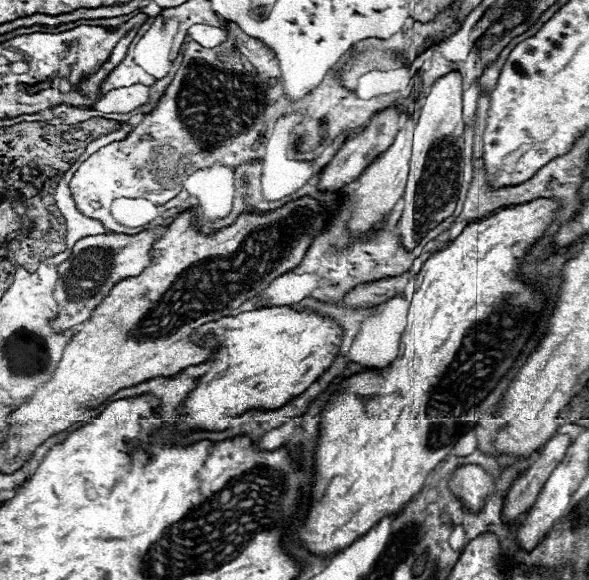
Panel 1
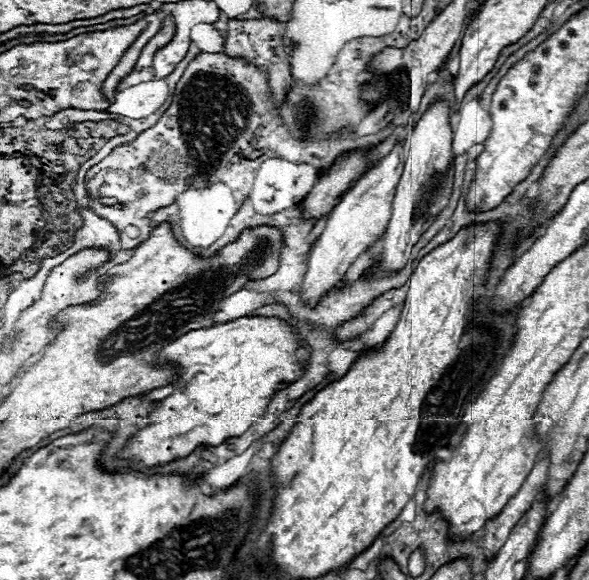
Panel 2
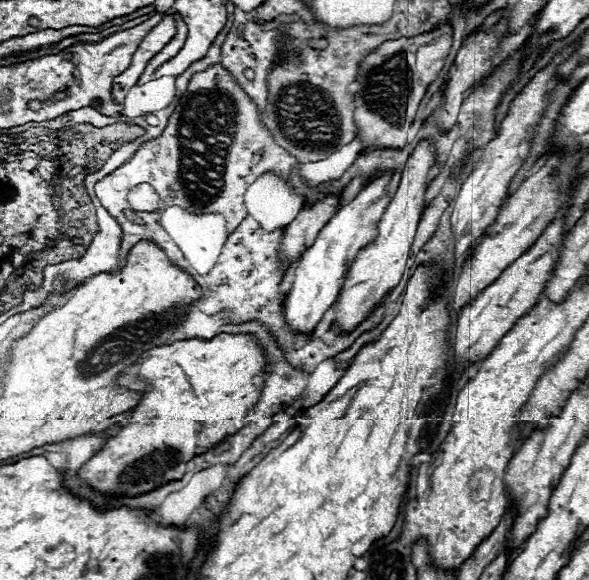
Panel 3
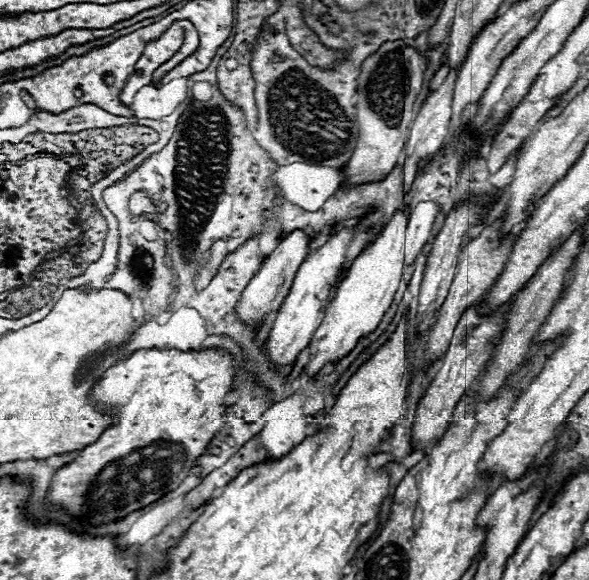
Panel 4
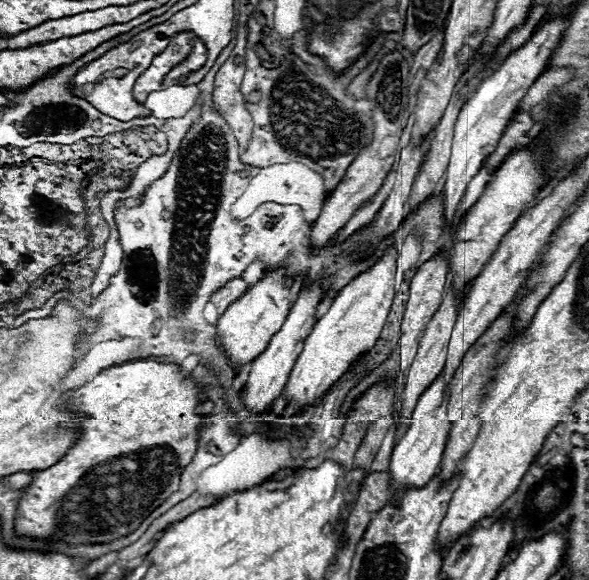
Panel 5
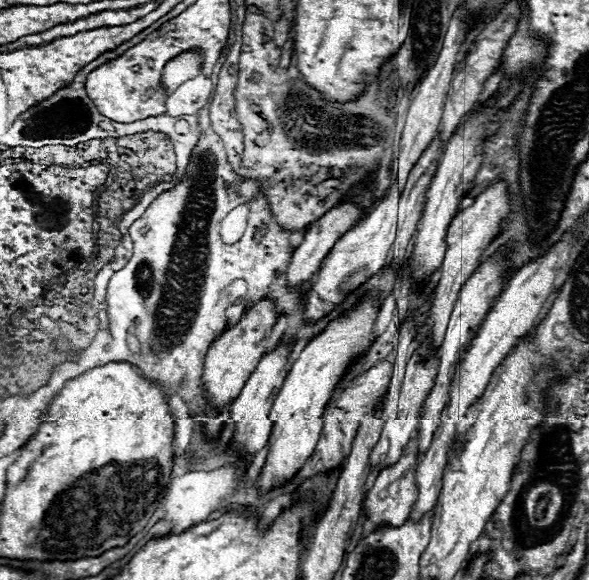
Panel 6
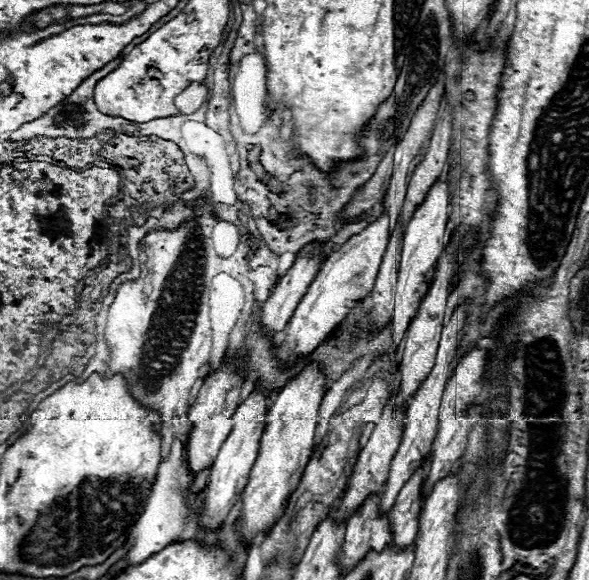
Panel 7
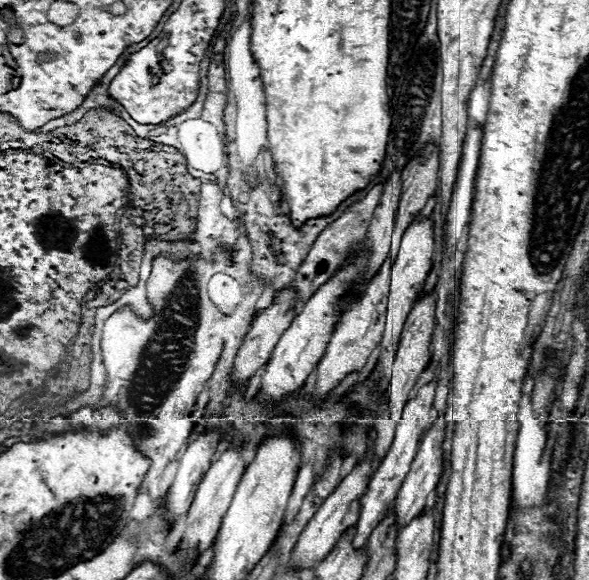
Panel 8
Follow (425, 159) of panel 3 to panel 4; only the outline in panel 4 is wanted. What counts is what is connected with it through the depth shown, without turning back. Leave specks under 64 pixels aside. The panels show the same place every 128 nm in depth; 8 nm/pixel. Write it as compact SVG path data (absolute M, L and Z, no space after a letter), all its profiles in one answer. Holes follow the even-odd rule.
M396 212L392 222L382 230L382 234L368 244L362 254L354 260L348 276L340 282L336 296L324 312L322 324L316 328L310 340L310 356L306 364L306 374L316 376L328 362L334 364L354 350L362 336L376 330L382 316L390 308L394 294L398 290L402 270L404 270L404 234L408 226L408 214Z

